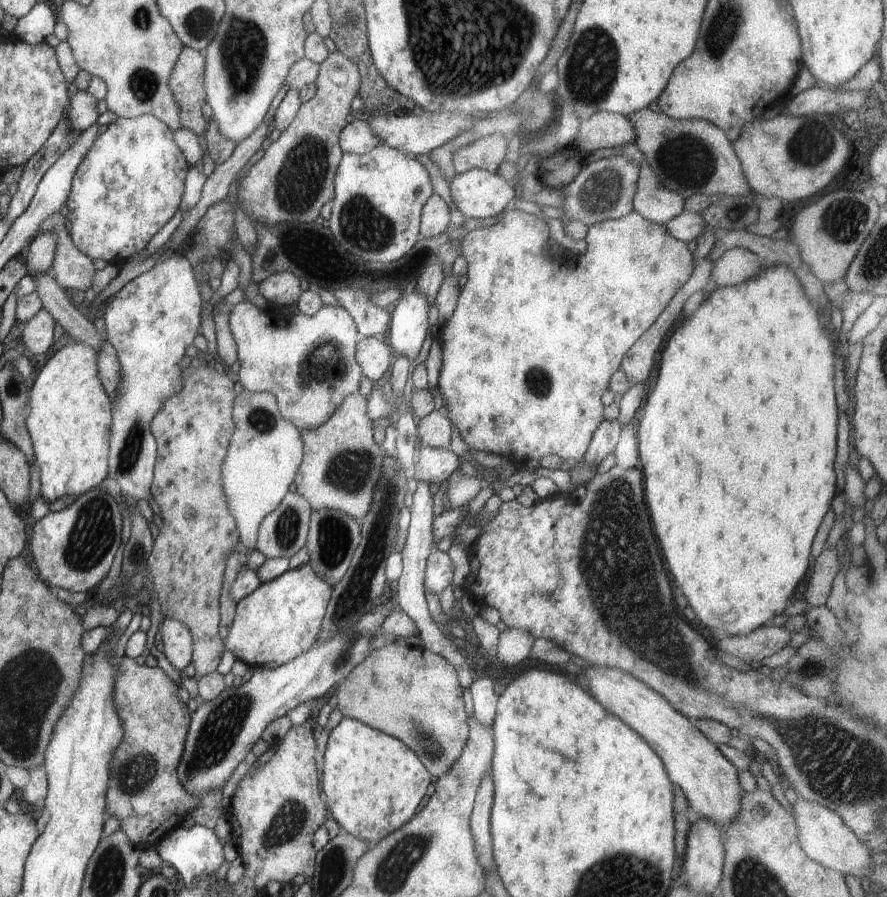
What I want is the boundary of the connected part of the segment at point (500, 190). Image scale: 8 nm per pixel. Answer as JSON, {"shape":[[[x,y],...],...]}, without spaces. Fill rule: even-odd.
{"shape":[[[473,168],[449,181],[453,204],[466,218],[492,218],[511,204],[516,190],[497,173]]]}

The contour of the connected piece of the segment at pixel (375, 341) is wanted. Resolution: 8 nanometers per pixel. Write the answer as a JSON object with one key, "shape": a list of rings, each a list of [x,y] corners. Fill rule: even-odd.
{"shape":[[[363,337],[357,344],[355,359],[363,375],[376,382],[390,368],[395,354],[386,337]]]}

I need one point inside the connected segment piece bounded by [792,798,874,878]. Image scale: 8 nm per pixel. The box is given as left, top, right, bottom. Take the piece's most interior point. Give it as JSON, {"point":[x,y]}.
{"point":[825,837]}

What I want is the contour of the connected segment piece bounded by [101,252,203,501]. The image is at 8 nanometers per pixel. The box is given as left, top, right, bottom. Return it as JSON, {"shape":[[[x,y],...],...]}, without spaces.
{"shape":[[[178,252],[164,262],[157,262],[150,270],[133,278],[123,286],[102,310],[106,340],[115,346],[121,362],[121,383],[113,402],[113,421],[109,446],[109,476],[120,484],[121,494],[139,501],[151,496],[151,484],[157,459],[157,440],[151,431],[151,422],[161,404],[181,389],[181,372],[178,362],[200,333],[202,298],[191,262]]]}

